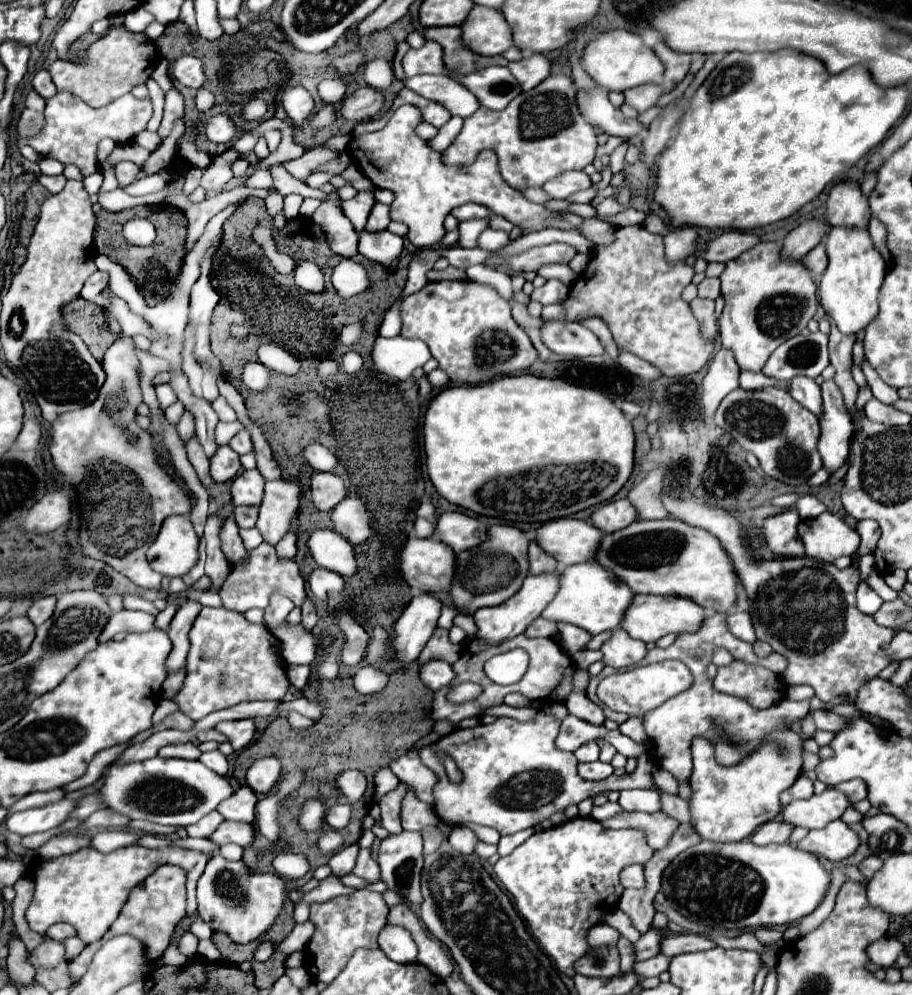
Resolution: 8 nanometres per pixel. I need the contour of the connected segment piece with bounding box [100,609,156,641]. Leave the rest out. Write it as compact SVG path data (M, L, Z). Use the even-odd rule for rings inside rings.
M118 611L112 613L110 621L106 623L100 641L112 639L116 633L124 631L124 633L144 633L144 631L154 631L156 629L156 617L152 617L152 613L144 613L144 611Z

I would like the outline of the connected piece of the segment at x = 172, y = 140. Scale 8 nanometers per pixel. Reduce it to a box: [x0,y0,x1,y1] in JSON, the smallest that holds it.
[143,119,186,175]

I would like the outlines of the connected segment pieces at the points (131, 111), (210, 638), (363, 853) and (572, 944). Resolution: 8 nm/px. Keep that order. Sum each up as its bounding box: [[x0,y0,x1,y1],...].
[[14,91,152,175],[174,607,290,721],[352,849,380,883],[494,817,652,977]]

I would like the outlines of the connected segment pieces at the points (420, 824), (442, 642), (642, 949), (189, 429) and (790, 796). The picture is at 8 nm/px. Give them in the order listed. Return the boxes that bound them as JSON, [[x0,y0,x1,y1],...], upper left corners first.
[[400,789,438,831],[418,629,462,667],[634,929,680,961],[176,411,194,445],[780,777,814,805]]

